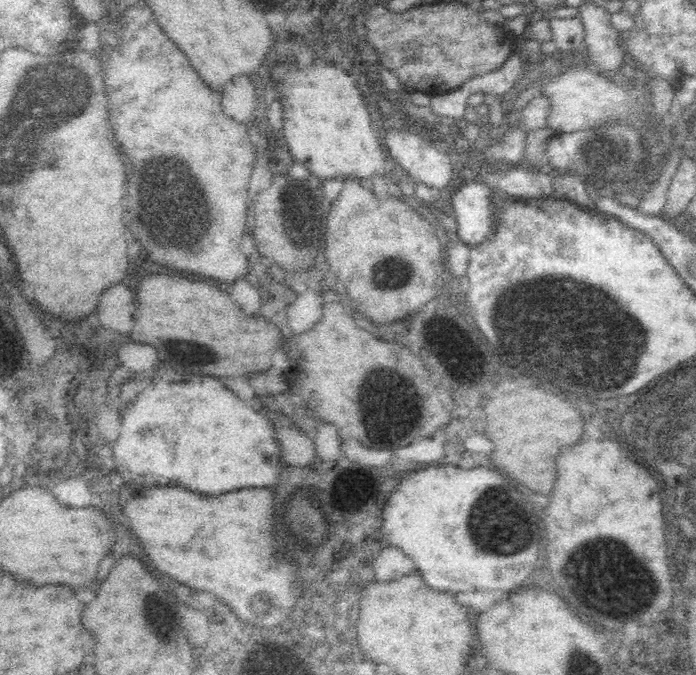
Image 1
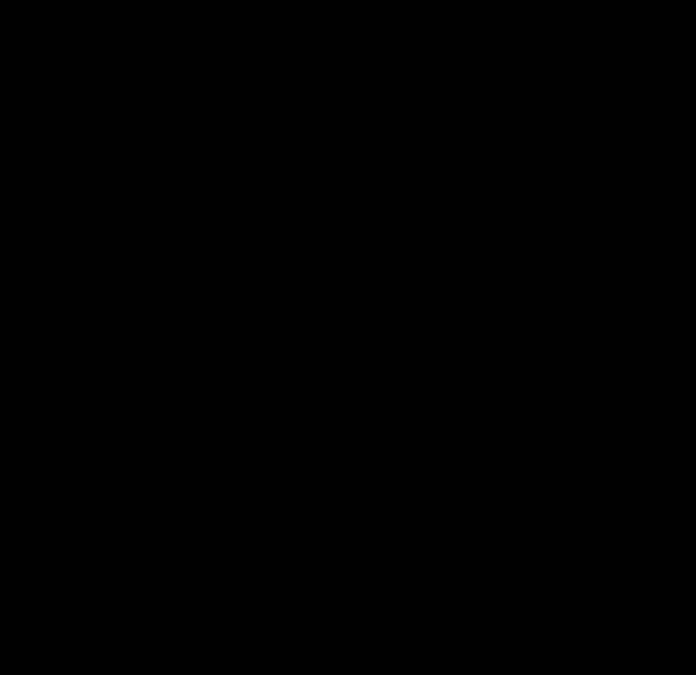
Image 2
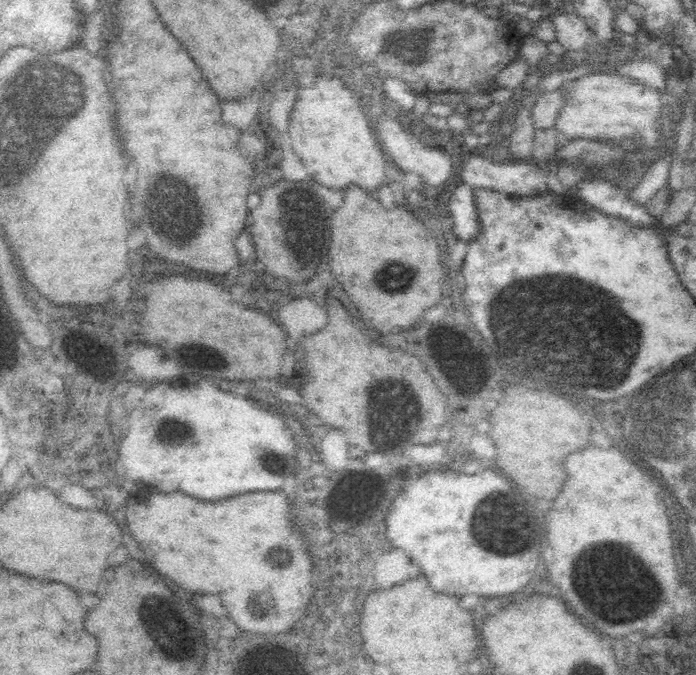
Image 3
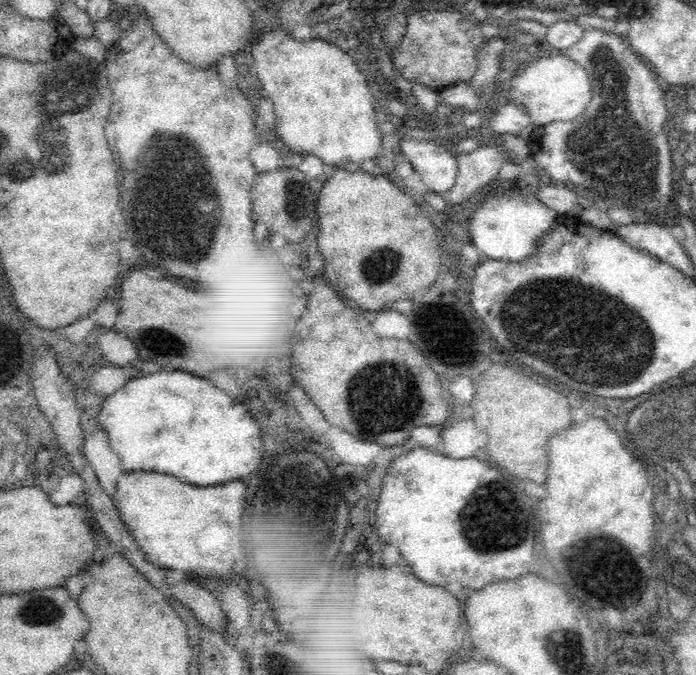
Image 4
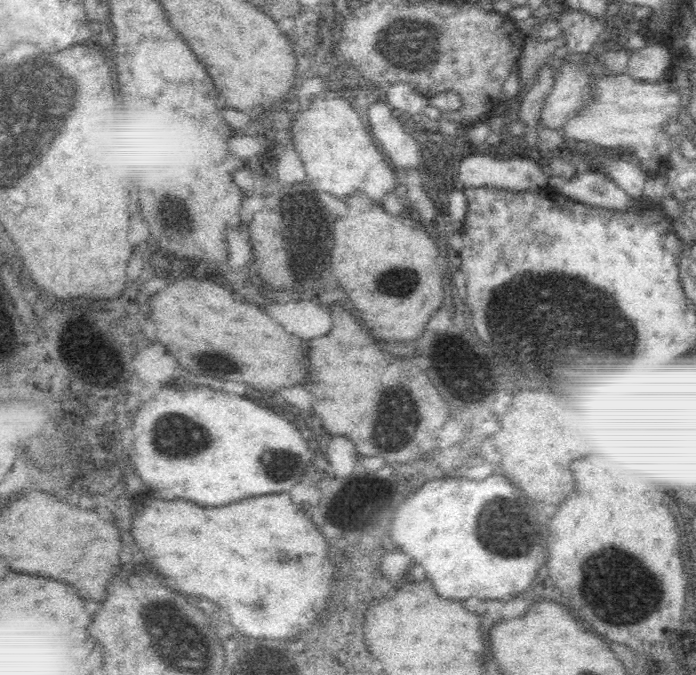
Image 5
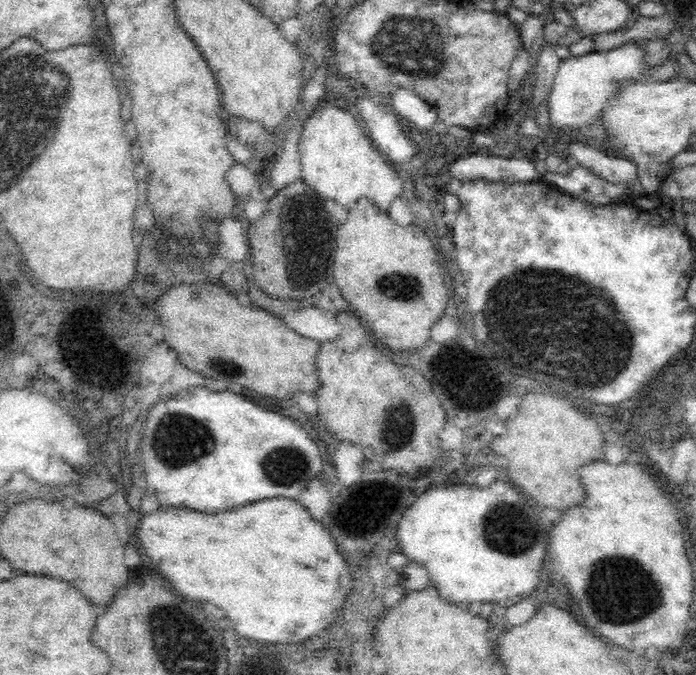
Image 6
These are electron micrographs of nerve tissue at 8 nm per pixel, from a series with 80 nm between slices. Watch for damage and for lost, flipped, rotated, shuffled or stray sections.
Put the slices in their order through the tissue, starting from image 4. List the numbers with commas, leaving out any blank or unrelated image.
4, 1, 3, 5, 6

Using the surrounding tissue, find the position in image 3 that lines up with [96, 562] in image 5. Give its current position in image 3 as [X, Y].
[96, 562]

